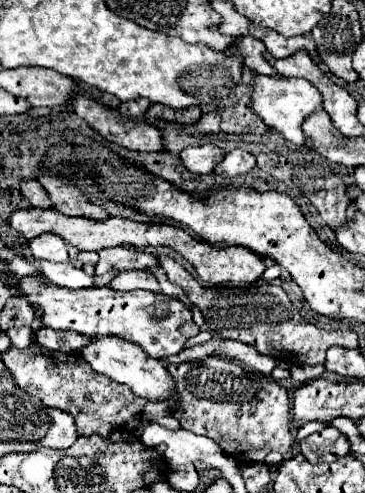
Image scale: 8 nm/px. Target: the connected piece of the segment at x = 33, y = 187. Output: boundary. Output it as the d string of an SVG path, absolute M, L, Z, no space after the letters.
M23 181L21 183L21 193L29 201L31 207L37 207L37 209L51 209L53 207L45 187L41 187L39 181Z

